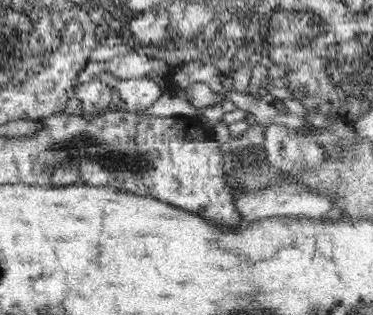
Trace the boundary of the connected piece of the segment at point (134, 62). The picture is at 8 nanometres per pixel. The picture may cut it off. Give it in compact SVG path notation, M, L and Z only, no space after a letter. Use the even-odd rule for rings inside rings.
M140 52L130 53L126 56L115 56L106 63L106 72L114 74L119 79L139 78L165 68L167 68L166 62L159 58L148 58Z

